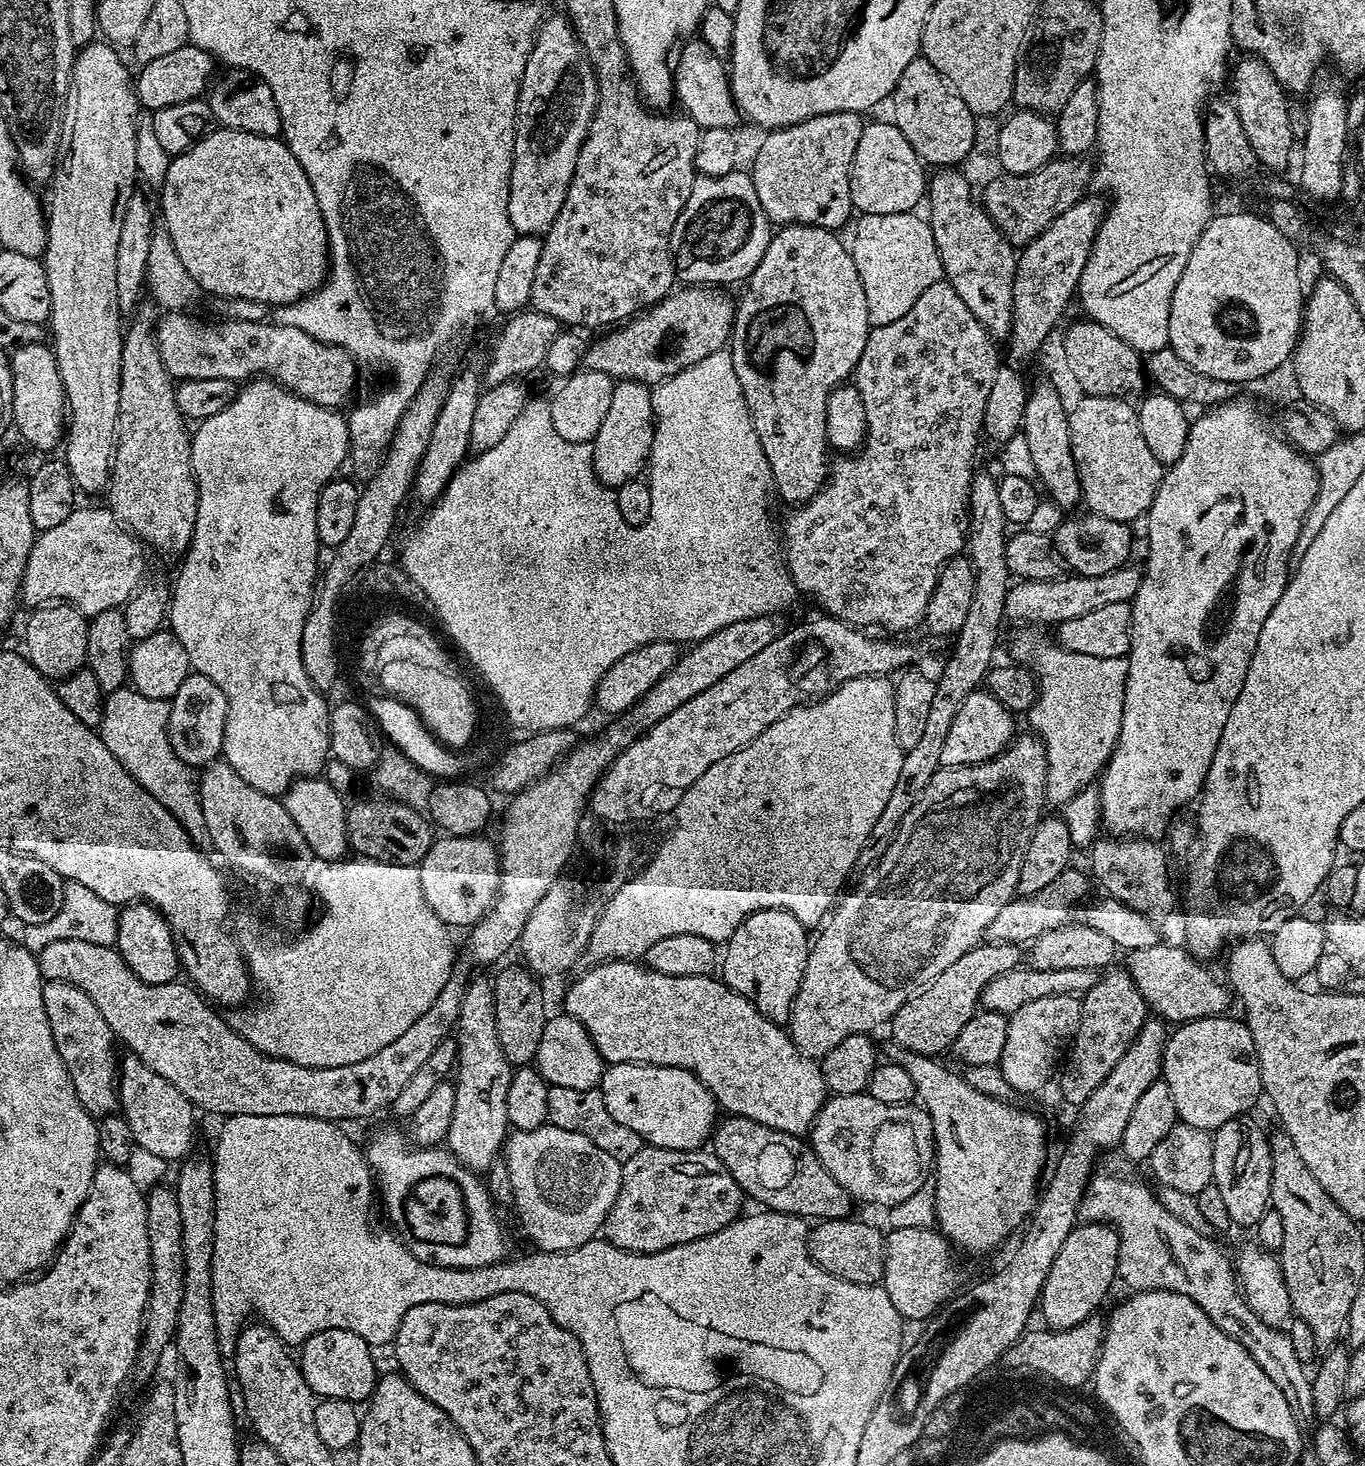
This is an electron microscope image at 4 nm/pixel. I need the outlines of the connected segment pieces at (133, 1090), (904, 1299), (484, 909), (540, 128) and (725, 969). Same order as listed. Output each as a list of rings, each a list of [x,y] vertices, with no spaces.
[[[131,1054],[125,1057],[125,1060],[123,1057],[118,1064],[118,1108],[129,1122],[135,1147],[150,1150],[150,1154],[158,1154],[158,1158],[169,1162],[183,1161],[193,1151],[192,1139],[196,1136],[197,1113],[194,1111],[194,1105],[178,1090],[178,1086],[170,1086],[170,1082],[166,1082],[162,1074],[154,1074],[154,1070],[146,1066],[146,1062]]]
[[[914,1222],[905,1224],[908,1224],[905,1228],[889,1231],[884,1237],[882,1286],[890,1294],[890,1302],[894,1302],[894,1310],[905,1321],[927,1321],[957,1295],[961,1287],[960,1264],[953,1245],[935,1227],[919,1228]]]
[[[441,835],[420,859],[420,889],[430,902],[430,910],[453,929],[471,929],[496,903],[500,894],[500,854],[495,843],[479,836]]]
[[[549,15],[536,29],[536,41],[532,43],[526,58],[526,70],[522,70],[522,82],[518,90],[508,195],[510,226],[514,226],[517,236],[543,237],[550,226],[554,226],[554,218],[558,218],[558,210],[562,210],[562,202],[566,202],[566,190],[570,190],[570,178],[574,178],[578,150],[586,138],[596,109],[596,72],[567,15],[559,15]]]
[[[781,908],[758,910],[745,918],[722,948],[718,972],[724,985],[742,994],[767,1020],[784,1026],[792,1014],[810,947],[809,929]]]

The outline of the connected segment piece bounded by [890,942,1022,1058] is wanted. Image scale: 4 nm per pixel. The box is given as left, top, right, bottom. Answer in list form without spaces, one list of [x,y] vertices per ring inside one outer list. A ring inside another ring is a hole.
[[[981,943],[971,948],[958,962],[953,962],[934,978],[934,982],[923,988],[914,998],[910,998],[893,1014],[890,1021],[891,1039],[901,1044],[907,1052],[918,1055],[939,1057],[939,1052],[947,1053],[958,1038],[962,1026],[978,1011],[978,1001],[984,987],[996,976],[1006,974],[1018,967],[1022,952],[1014,944]]]

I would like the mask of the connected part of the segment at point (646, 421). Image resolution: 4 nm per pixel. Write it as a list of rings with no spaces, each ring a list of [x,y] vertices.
[[[636,380],[619,381],[613,390],[610,410],[602,420],[596,438],[591,442],[592,469],[600,483],[615,490],[637,479],[645,471],[655,433],[653,389]]]

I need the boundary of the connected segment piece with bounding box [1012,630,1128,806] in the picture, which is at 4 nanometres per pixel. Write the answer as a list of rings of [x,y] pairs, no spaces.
[[[1024,630],[1012,644],[1015,659],[1034,673],[1037,690],[1036,702],[1026,714],[1032,723],[1031,731],[1040,737],[1046,750],[1048,785],[1044,787],[1044,799],[1049,805],[1063,806],[1070,802],[1083,788],[1089,787],[1103,773],[1111,758],[1122,730],[1122,706],[1128,677],[1127,655],[1116,658],[1090,658],[1090,654],[1074,654],[1047,640],[1040,630]]]

